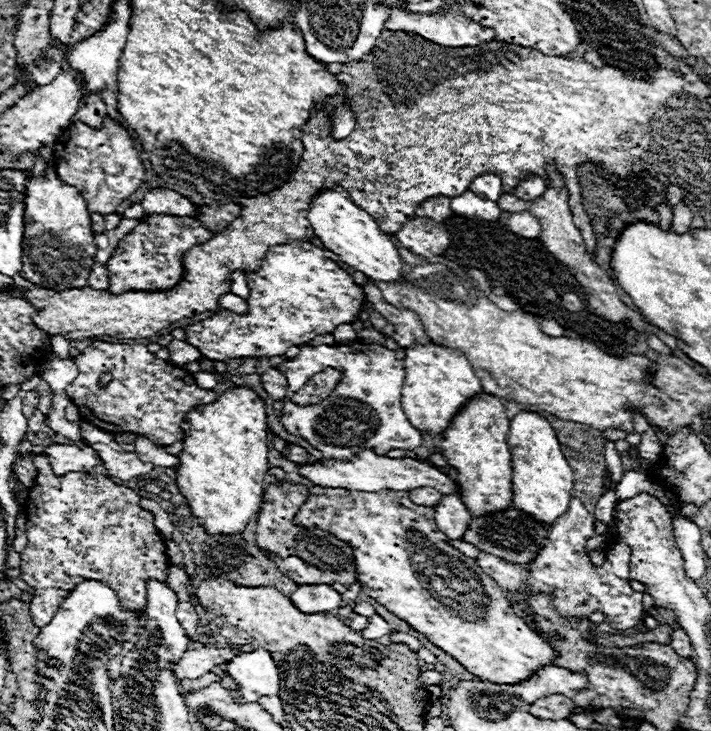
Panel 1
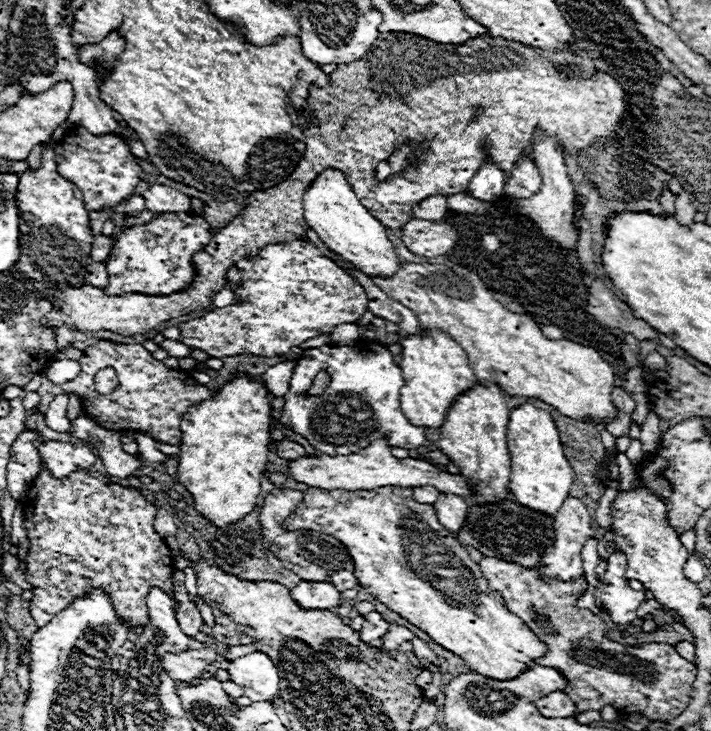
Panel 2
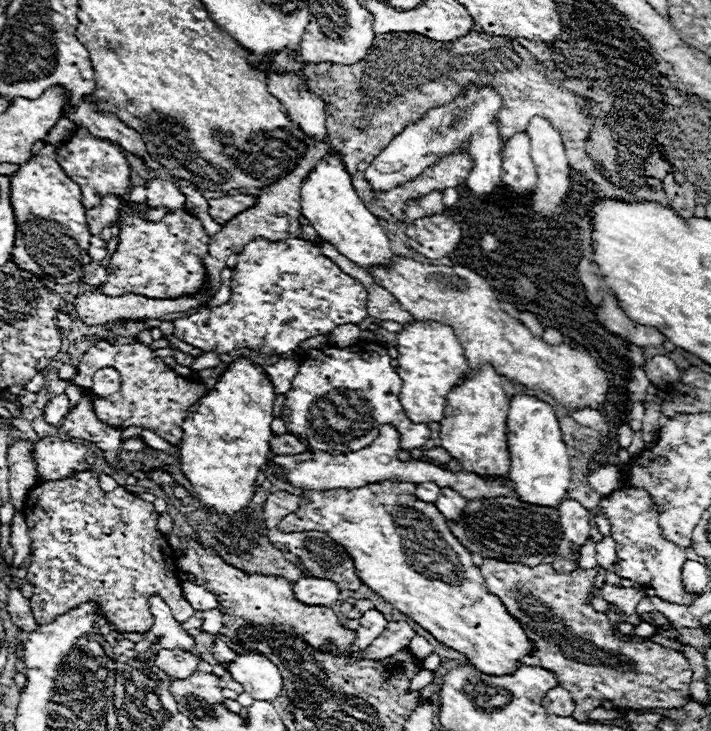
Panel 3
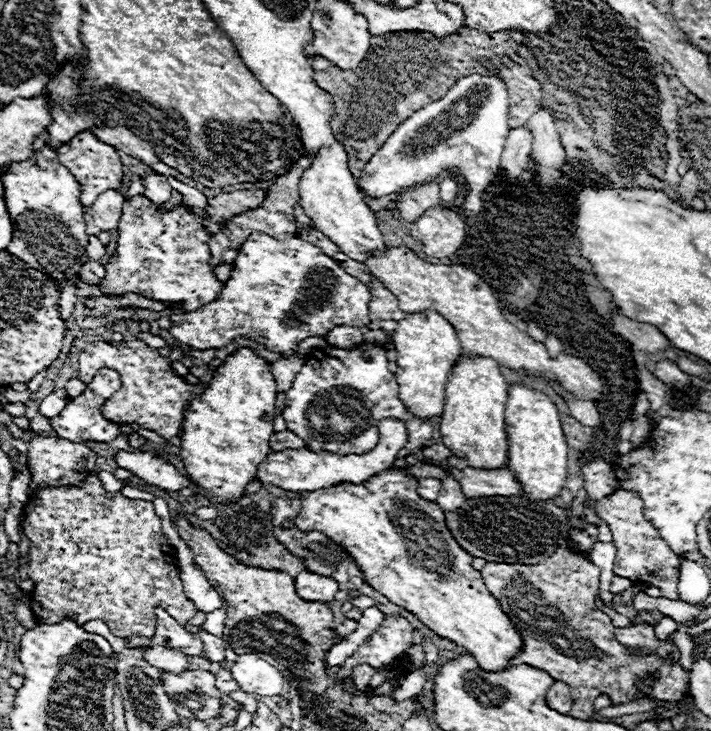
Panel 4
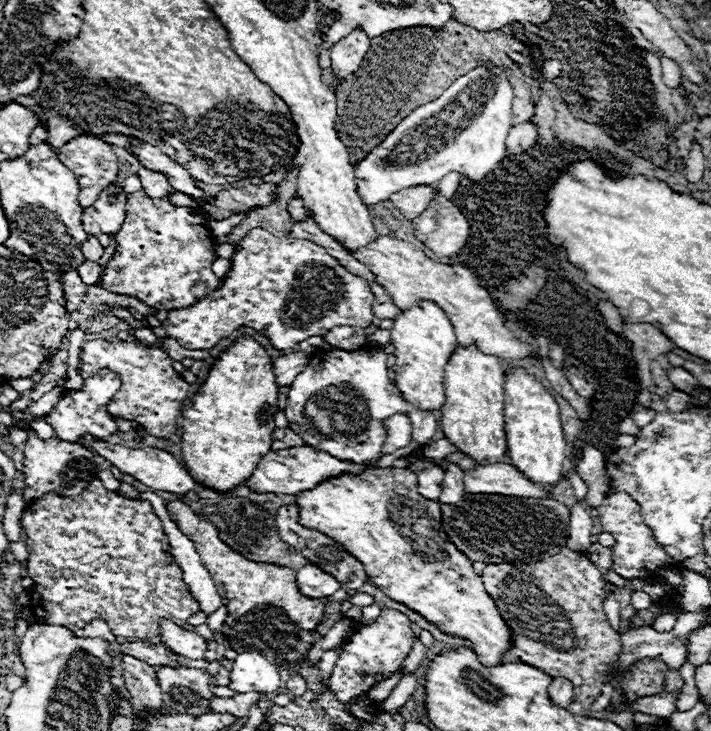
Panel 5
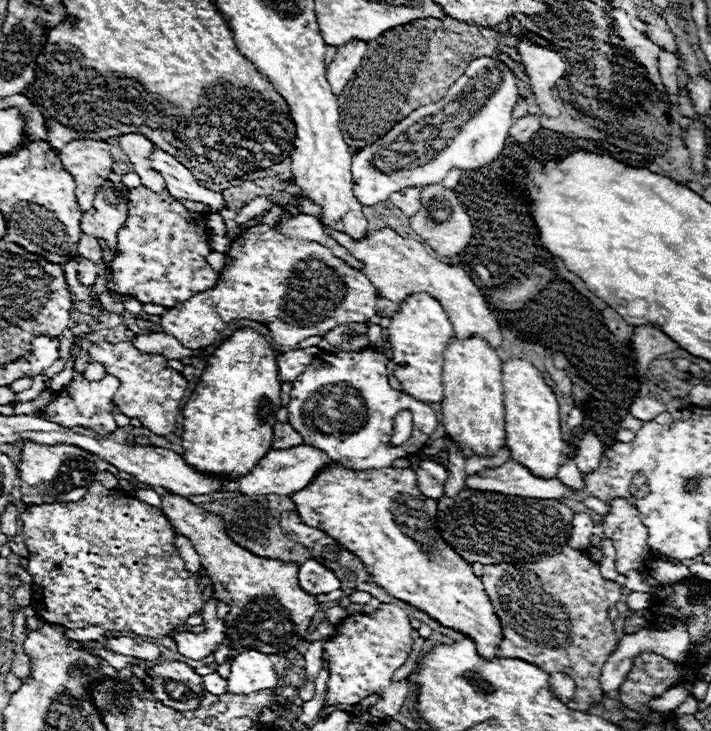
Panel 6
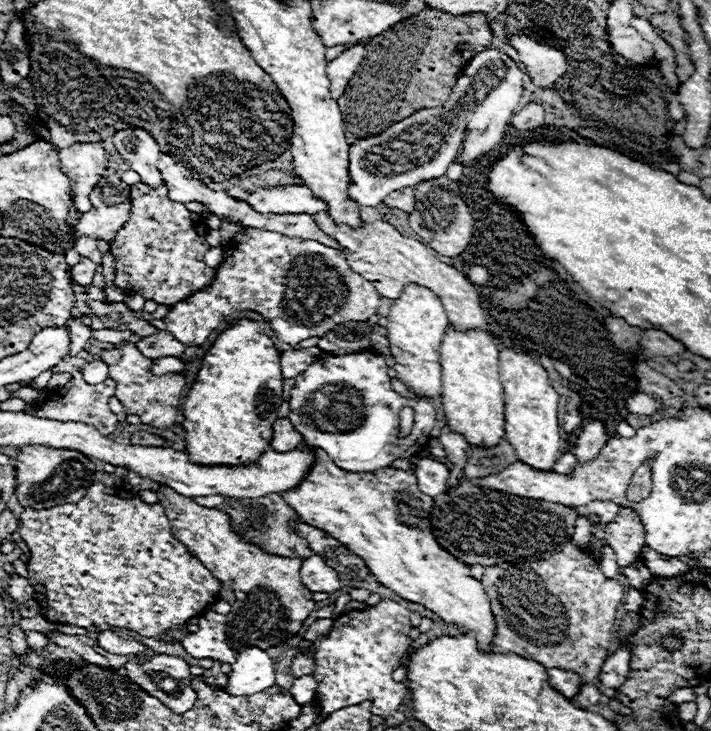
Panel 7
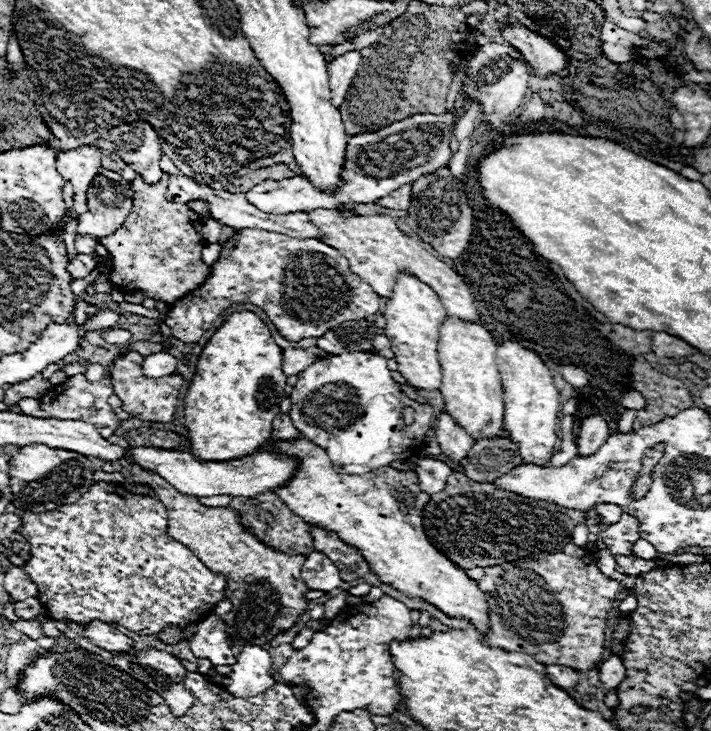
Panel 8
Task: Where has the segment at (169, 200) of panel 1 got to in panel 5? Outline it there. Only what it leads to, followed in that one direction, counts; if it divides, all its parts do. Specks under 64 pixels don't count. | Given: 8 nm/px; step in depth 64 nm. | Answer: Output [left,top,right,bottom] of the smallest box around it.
[138,168,172,198]

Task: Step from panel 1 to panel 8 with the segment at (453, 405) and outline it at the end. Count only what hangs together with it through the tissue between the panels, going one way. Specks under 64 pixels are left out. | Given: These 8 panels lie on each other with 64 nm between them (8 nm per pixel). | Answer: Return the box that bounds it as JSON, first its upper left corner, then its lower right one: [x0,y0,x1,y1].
[386,272,446,390]

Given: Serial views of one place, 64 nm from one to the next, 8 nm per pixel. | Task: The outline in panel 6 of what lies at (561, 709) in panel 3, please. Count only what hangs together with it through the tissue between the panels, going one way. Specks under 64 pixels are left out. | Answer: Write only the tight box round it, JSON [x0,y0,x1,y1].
[550,672,576,702]

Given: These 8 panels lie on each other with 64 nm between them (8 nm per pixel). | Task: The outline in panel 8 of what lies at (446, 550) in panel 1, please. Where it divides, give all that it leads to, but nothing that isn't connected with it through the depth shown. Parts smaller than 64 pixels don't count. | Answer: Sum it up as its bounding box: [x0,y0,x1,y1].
[264,438,490,636]

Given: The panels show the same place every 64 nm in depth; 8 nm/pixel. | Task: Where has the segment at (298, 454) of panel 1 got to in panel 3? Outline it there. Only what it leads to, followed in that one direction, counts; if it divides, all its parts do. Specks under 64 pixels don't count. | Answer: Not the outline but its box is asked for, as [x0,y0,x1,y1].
[270,434,306,454]

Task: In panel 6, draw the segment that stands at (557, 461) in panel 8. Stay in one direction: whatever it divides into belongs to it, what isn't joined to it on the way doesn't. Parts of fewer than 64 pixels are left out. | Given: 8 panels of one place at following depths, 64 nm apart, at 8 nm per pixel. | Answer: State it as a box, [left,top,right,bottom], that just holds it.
[558,458,582,488]

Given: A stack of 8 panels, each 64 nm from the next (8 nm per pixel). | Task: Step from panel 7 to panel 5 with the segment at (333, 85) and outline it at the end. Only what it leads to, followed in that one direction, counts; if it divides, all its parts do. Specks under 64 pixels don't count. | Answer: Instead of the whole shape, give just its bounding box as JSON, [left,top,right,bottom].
[330,30,370,80]

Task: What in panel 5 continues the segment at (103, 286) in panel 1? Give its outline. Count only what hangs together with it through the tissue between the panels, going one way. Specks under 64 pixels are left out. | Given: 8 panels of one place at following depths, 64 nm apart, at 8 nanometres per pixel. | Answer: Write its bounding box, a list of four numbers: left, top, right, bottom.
[78,260,102,286]

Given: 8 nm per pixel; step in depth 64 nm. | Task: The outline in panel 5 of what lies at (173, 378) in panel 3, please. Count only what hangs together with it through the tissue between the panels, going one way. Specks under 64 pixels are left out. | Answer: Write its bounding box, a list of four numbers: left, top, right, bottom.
[80,340,190,438]

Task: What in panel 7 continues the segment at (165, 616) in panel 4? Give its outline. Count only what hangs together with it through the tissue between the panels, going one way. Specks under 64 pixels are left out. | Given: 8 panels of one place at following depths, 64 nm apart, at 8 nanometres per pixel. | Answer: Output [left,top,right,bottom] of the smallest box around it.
[182,610,234,664]

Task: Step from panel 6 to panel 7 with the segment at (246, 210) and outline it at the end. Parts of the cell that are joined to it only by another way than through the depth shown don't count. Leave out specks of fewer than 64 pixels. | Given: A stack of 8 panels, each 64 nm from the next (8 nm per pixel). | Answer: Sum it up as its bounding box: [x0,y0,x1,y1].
[248,184,328,214]

